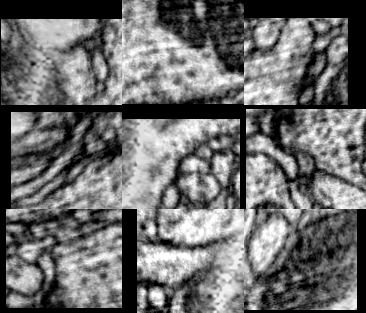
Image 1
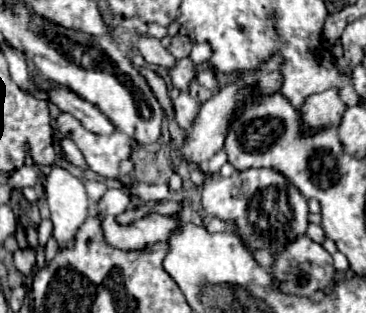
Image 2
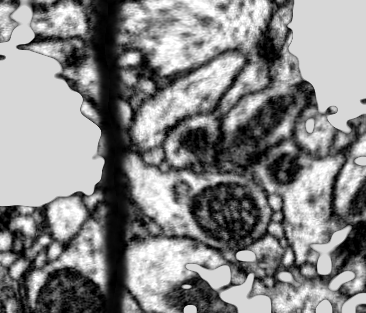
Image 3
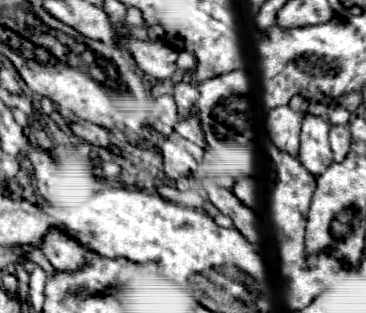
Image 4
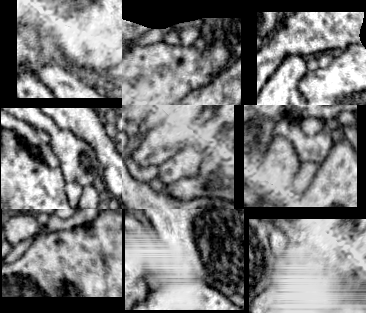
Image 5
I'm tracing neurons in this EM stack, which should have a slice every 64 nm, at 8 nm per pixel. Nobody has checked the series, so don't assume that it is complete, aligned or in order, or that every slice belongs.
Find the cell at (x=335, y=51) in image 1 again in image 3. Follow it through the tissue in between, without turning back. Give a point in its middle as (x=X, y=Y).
(x=264, y=257)

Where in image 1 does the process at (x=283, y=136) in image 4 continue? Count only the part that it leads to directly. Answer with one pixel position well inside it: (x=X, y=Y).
(x=266, y=241)

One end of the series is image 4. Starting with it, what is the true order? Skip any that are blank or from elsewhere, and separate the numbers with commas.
4, 2, 3, 5, 1

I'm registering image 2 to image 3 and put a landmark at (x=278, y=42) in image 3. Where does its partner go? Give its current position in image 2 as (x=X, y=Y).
(x=330, y=49)

